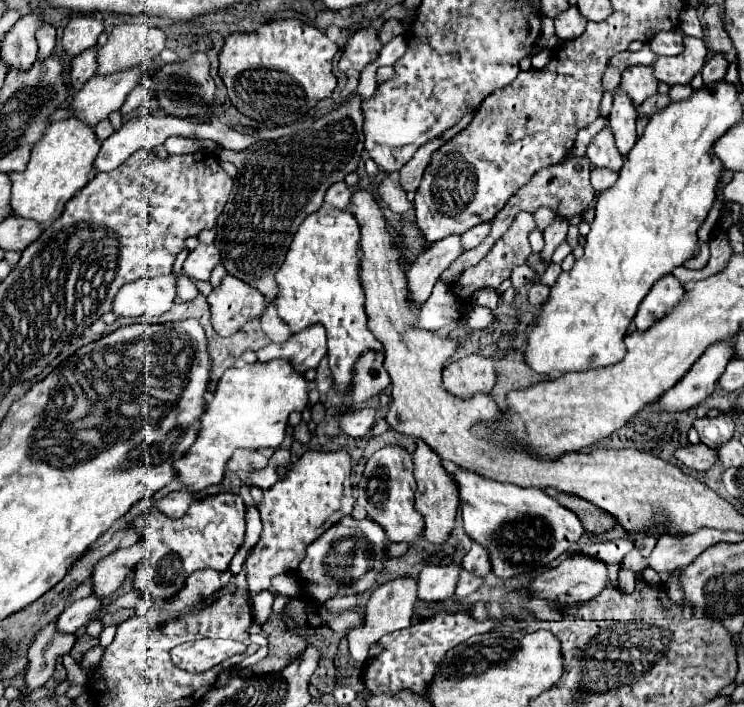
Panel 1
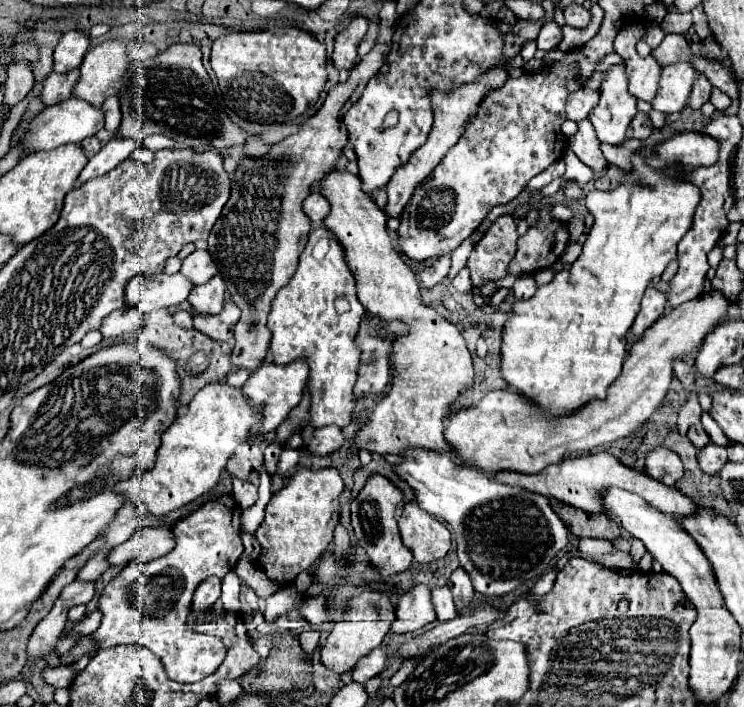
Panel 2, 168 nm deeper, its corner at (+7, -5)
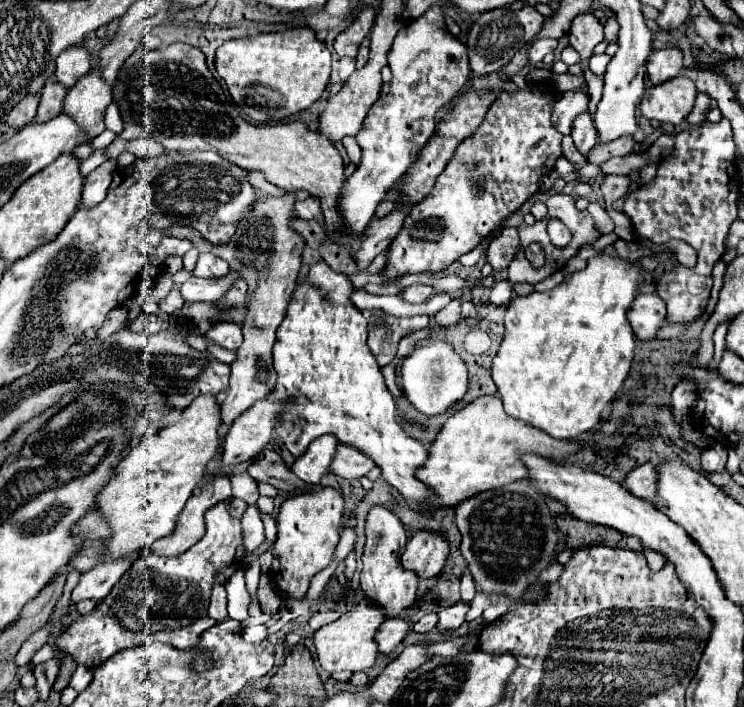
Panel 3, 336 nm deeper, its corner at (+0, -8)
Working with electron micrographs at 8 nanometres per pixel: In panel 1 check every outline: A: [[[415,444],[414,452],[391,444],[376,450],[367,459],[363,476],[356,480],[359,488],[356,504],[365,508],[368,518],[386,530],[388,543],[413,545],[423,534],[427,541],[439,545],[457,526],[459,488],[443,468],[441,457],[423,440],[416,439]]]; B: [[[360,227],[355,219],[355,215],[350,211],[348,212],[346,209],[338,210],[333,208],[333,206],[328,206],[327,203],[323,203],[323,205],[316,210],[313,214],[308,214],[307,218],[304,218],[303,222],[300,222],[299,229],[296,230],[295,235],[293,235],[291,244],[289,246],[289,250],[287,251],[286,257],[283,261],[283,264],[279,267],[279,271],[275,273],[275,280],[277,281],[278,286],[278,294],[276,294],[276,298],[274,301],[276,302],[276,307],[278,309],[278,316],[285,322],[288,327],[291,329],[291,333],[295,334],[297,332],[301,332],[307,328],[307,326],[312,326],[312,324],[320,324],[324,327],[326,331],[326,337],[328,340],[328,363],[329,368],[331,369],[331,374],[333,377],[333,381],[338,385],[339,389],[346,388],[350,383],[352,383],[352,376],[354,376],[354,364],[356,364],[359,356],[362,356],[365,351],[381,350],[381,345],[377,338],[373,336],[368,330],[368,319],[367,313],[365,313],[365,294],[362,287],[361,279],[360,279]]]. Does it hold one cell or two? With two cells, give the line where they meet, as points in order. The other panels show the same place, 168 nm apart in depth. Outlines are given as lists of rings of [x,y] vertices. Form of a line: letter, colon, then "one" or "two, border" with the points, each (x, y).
A: two, border (412, 452), (411, 459), (415, 482), (413, 502), (414, 507), (422, 515), (423, 533)
B: one

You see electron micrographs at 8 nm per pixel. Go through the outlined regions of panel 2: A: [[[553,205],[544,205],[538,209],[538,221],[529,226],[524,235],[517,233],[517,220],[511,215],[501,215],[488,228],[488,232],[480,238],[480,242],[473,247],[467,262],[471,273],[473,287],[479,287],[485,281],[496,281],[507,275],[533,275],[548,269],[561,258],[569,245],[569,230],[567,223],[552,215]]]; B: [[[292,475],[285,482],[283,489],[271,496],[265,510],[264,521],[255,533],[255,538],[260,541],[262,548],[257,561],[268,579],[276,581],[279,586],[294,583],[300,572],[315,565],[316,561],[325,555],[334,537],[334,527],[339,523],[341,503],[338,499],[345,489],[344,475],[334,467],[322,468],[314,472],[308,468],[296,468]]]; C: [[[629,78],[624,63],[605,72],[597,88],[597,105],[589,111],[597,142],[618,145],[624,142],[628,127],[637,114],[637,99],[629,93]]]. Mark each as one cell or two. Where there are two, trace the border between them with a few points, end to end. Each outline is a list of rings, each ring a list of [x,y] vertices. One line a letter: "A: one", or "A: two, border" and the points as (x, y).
A: two, border (519, 236), (516, 242), (515, 253), (507, 264), (506, 271), (509, 274)
B: one
C: one

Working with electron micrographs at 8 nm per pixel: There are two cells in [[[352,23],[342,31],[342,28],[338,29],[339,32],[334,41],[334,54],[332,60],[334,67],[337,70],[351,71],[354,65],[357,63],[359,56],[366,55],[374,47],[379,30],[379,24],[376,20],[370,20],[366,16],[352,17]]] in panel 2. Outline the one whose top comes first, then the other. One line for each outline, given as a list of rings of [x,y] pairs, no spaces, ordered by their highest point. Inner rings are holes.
[[[355,16],[351,20],[354,21],[344,31],[342,31],[342,28],[338,29],[339,32],[334,41],[334,54],[332,55],[334,67],[337,70],[349,72],[357,63],[359,58],[358,46],[368,32],[369,22],[371,21],[366,16]]]
[[[376,20],[370,21],[368,32],[366,33],[366,35],[364,35],[362,41],[360,41],[360,44],[358,46],[357,52],[359,56],[366,55],[366,53],[369,53],[369,51],[374,47],[378,36],[378,30],[379,30],[378,21]]]

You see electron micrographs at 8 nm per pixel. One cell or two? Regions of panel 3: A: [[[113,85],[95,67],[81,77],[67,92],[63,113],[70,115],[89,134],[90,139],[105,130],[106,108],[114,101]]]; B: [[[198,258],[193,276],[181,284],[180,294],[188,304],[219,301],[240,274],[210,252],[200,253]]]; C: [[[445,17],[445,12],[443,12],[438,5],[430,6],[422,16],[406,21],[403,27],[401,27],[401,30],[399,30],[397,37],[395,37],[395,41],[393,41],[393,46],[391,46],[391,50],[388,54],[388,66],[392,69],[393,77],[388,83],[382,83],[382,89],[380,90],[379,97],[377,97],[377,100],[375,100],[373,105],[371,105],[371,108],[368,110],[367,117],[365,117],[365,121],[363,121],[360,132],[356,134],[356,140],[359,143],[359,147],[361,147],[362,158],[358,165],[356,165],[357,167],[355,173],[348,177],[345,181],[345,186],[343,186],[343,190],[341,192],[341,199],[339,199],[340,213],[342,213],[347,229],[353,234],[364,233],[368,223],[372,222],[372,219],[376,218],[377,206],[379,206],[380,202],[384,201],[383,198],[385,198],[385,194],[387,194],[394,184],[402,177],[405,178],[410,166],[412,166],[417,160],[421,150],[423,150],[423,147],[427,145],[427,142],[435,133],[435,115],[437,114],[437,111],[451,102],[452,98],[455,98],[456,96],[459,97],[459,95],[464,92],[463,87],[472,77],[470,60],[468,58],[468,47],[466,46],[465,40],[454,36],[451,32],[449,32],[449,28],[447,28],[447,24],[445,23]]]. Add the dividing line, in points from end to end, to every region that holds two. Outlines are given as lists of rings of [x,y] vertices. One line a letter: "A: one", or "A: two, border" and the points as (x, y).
A: one
B: two, border (230, 271), (221, 277), (192, 277)
C: one

